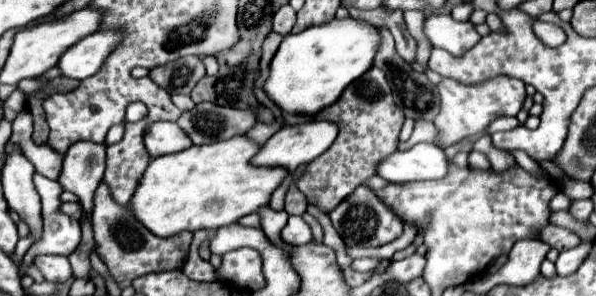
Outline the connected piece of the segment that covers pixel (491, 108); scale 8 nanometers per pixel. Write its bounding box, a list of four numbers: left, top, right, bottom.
[435,77,525,149]

